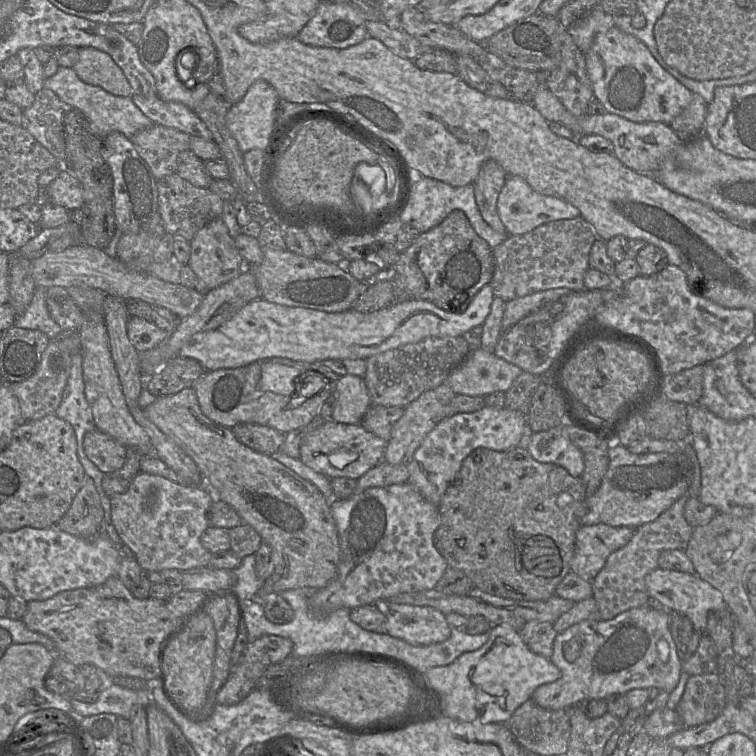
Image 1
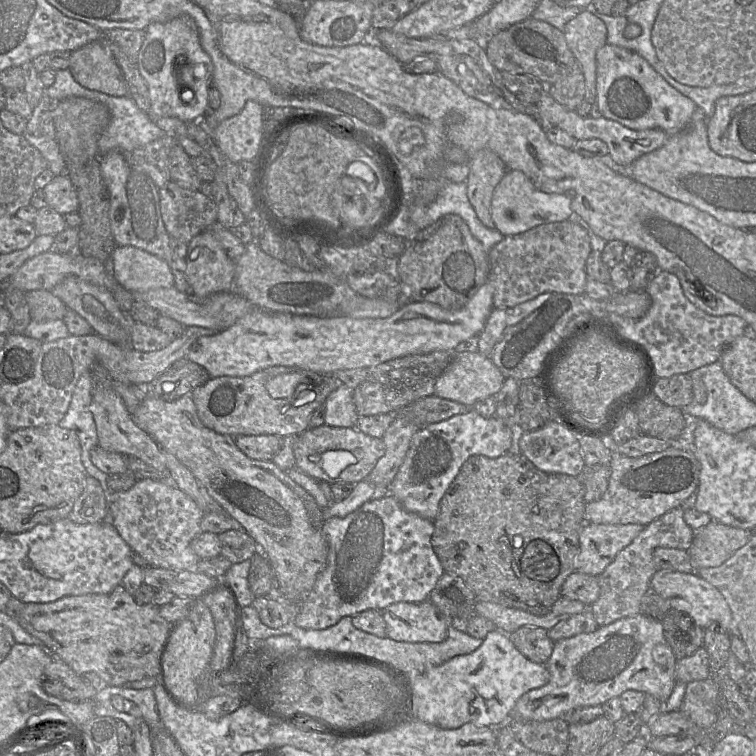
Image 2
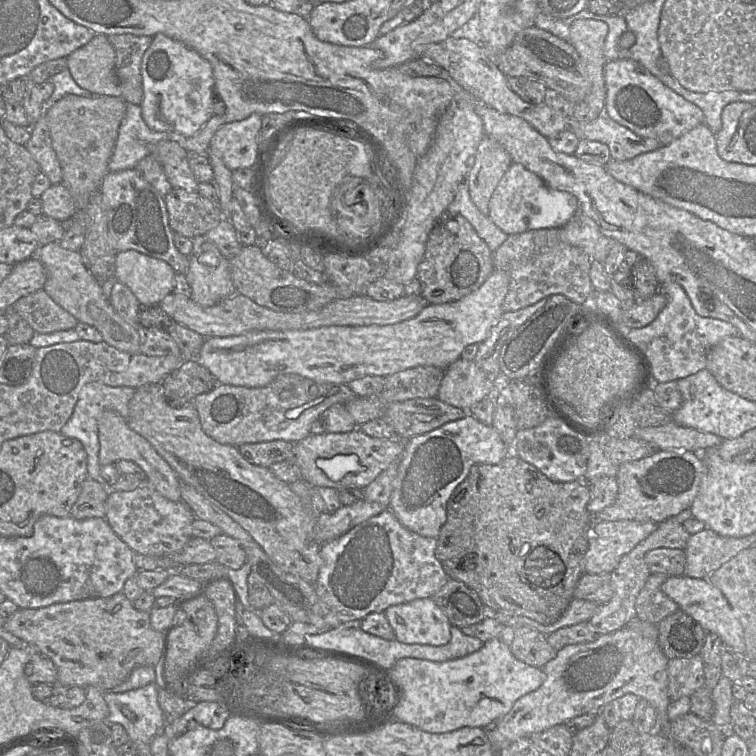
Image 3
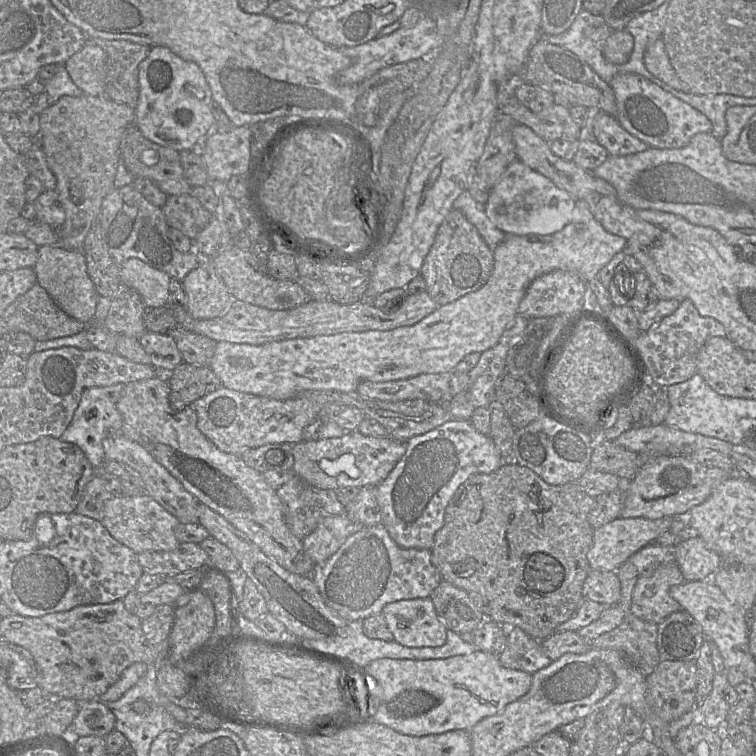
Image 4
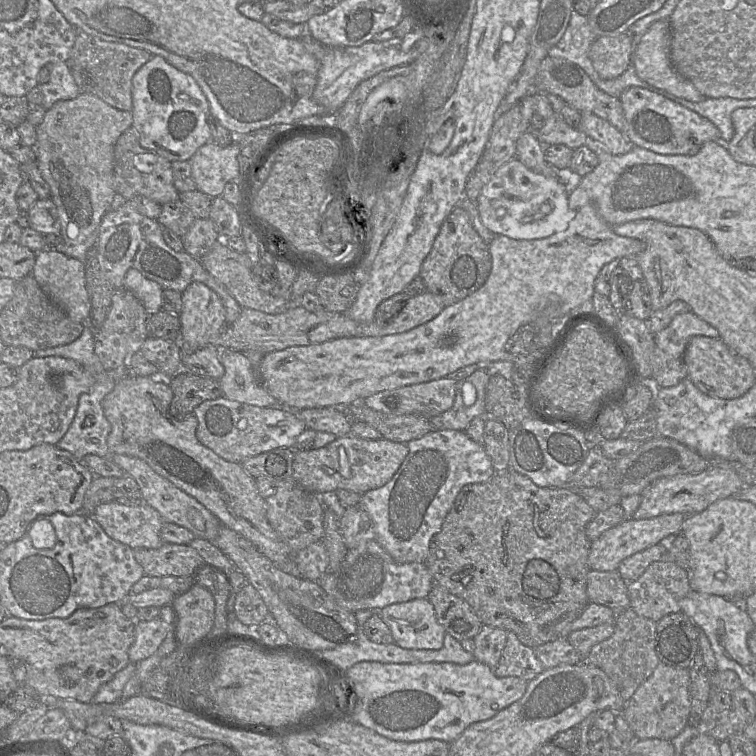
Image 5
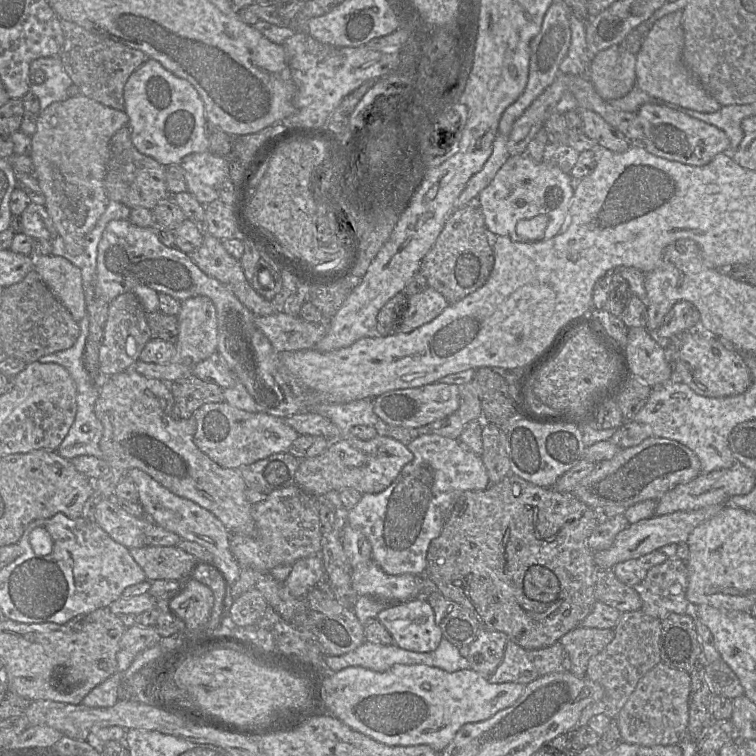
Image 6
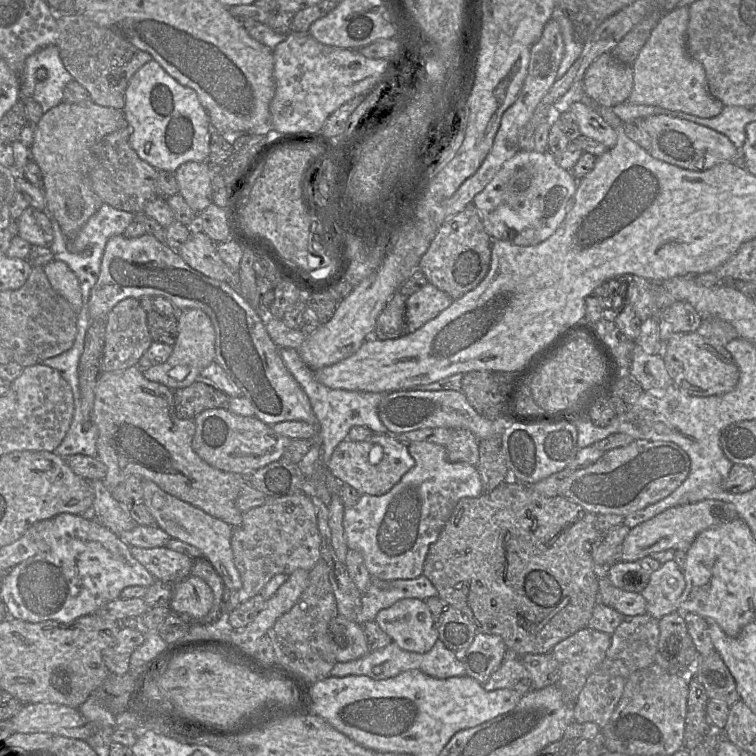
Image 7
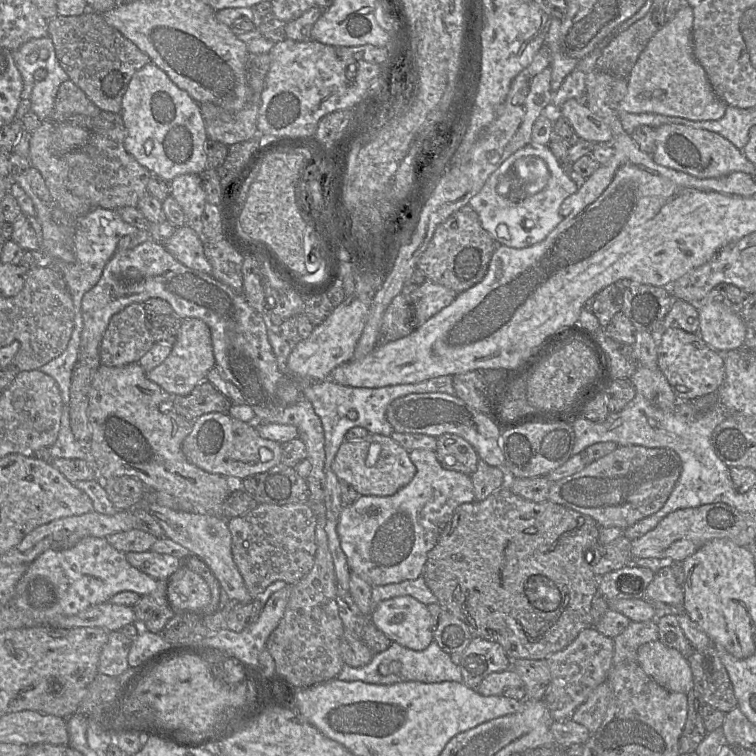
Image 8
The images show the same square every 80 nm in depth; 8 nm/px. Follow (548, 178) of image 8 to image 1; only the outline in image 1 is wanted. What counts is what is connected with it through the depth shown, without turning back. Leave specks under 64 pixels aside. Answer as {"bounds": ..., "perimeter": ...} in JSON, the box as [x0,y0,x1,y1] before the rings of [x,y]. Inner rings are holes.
{"bounds":[497,176,580,236],"perimeter":[[[519,176],[507,177],[498,196],[497,210],[508,236],[523,235],[543,224],[557,220],[574,219],[580,216],[580,211],[568,201],[534,191],[526,180]]]}

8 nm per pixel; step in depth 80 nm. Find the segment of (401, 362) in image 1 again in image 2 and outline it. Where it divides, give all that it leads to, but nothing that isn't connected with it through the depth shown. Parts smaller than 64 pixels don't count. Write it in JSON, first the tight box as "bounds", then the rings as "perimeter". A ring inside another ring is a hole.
{"bounds":[353,350,456,416],"perimeter":[[[438,350],[427,354],[407,355],[368,368],[370,375],[353,390],[359,416],[396,413],[410,403],[435,395],[438,378],[456,356],[454,350]]]}

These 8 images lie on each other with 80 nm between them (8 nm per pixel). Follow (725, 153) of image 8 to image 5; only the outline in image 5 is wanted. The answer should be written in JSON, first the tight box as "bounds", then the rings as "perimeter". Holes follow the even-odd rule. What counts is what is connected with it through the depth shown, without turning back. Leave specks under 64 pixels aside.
{"bounds":[620,87,719,155],"perimeter":[[[630,87],[620,96],[626,125],[623,131],[636,146],[664,155],[695,155],[704,143],[719,141],[719,129],[707,118],[651,87]]]}

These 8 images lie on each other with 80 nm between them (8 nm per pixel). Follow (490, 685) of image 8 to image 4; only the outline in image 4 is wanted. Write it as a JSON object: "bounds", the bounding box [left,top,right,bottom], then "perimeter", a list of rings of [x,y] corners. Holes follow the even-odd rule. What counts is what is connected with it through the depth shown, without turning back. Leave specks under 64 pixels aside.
{"bounds":[499,626,552,675],"perimeter":[[[516,626],[507,629],[506,644],[499,655],[499,661],[505,668],[532,675],[552,662],[543,652],[541,642]]]}

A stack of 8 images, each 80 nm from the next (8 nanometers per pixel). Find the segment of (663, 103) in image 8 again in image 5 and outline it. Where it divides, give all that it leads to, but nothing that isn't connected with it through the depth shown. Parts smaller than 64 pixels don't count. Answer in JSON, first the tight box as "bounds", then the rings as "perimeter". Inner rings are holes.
{"bounds":[633,20,706,102],"perimeter":[[[659,20],[653,23],[635,47],[633,65],[638,77],[657,91],[666,91],[676,97],[691,102],[701,102],[706,99],[695,86],[682,77],[673,67],[670,59],[671,26],[670,20]]]}

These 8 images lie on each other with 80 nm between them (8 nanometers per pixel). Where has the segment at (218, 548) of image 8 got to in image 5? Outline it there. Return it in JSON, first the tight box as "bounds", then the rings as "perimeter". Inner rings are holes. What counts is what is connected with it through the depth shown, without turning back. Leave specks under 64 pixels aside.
{"bounds":[110,454,222,542],"perimeter":[[[111,454],[110,459],[121,467],[126,475],[135,479],[142,493],[142,501],[153,507],[163,518],[165,523],[174,523],[190,530],[195,538],[202,538],[214,542],[222,526],[219,519],[205,508],[194,497],[176,487],[166,478],[156,473],[142,459],[121,455]]]}

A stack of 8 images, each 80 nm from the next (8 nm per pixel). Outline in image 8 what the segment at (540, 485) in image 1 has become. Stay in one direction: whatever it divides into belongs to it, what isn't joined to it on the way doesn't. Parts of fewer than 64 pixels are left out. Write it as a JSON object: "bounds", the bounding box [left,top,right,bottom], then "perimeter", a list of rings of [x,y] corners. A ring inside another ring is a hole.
{"bounds":[423,486,599,661],"perimeter":[[[503,486],[484,500],[463,503],[455,509],[436,545],[428,552],[423,577],[438,603],[462,620],[473,638],[480,637],[498,643],[511,661],[547,659],[570,645],[583,629],[592,627],[591,607],[594,596],[599,593],[599,577],[594,574],[591,562],[594,560],[592,552],[598,544],[598,536],[599,525],[592,517],[549,500],[534,502],[525,499]]]}

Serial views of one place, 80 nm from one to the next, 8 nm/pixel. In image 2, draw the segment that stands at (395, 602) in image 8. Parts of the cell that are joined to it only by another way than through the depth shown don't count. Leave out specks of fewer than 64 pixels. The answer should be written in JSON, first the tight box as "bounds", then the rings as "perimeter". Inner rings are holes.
{"bounds":[382,599,450,643],"perimeter":[[[428,599],[419,603],[397,602],[382,610],[387,637],[399,642],[440,643],[448,637],[450,620]]]}

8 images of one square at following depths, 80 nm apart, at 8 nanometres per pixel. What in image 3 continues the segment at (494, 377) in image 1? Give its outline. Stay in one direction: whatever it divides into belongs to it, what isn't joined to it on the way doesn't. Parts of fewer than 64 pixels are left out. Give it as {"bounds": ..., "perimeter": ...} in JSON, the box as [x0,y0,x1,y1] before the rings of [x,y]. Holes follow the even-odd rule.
{"bounds":[437,358,494,411],"perimeter":[[[459,358],[444,374],[437,398],[451,406],[468,411],[493,395],[494,384],[476,361]]]}

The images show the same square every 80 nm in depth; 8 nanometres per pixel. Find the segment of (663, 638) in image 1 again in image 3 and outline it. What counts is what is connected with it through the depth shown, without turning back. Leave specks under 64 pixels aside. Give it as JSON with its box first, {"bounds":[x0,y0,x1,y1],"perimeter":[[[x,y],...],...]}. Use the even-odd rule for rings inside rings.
{"bounds":[485,627,671,753],"perimeter":[[[626,627],[609,634],[600,635],[592,642],[567,645],[557,651],[556,657],[542,668],[545,674],[542,685],[537,690],[519,698],[504,717],[485,728],[487,738],[493,750],[498,753],[518,739],[529,738],[534,733],[564,724],[566,721],[586,713],[599,713],[604,705],[625,694],[634,694],[640,699],[648,701],[657,716],[654,733],[668,737],[667,709],[671,702],[668,695],[668,661],[669,659],[663,653],[658,640],[647,639]]]}

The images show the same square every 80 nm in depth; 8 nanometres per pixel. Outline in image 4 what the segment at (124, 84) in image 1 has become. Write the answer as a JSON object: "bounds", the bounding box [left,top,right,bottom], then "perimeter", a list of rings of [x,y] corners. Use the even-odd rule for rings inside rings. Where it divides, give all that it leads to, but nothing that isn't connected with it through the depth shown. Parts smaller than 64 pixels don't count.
{"bounds":[65,38,106,96],"perimeter":[[[88,38],[81,50],[72,55],[65,63],[66,70],[84,94],[105,96],[106,53]]]}

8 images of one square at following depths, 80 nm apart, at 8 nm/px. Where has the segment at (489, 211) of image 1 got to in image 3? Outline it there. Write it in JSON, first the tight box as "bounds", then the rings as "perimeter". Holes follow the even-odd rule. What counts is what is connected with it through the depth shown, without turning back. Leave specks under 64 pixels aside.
{"bounds":[466,136,512,215],"perimeter":[[[487,136],[483,138],[466,182],[471,200],[484,215],[489,215],[491,198],[512,163],[500,143]]]}

